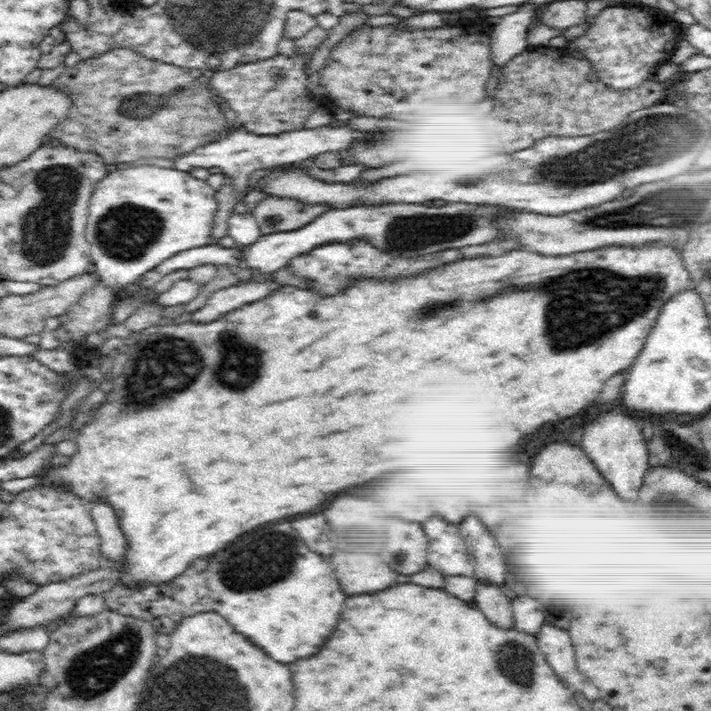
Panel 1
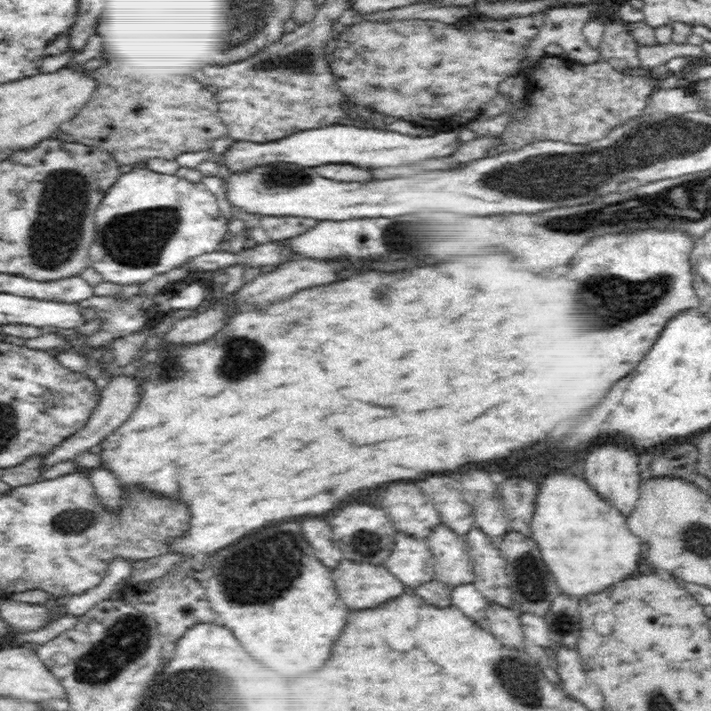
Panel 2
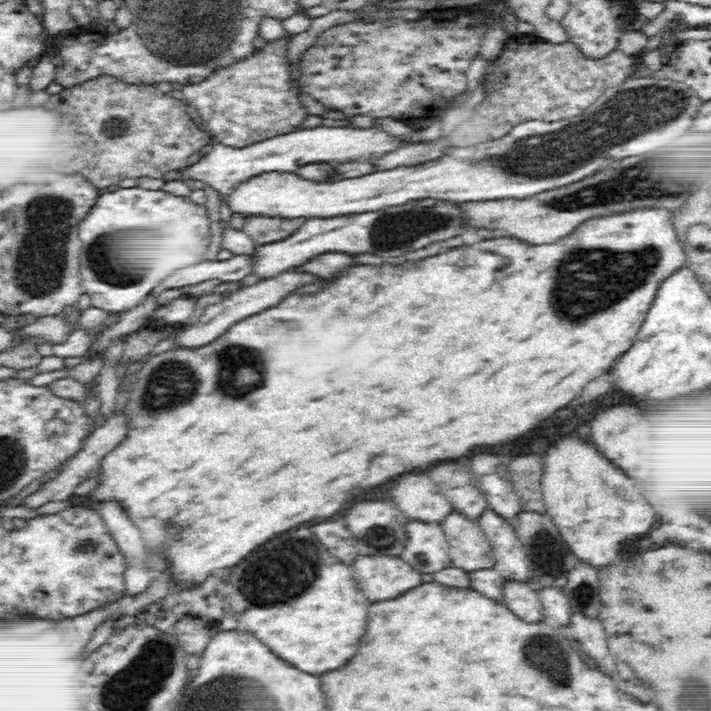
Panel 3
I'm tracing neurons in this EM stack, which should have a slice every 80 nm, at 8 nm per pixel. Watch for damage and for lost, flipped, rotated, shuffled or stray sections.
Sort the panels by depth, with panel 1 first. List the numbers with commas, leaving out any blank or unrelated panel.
1, 3, 2

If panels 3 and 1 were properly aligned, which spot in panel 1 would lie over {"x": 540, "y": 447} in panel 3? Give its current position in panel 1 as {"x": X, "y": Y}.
{"x": 531, "y": 464}

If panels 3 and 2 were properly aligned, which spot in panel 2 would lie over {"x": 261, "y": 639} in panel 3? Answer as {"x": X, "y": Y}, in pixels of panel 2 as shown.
{"x": 235, "y": 629}

